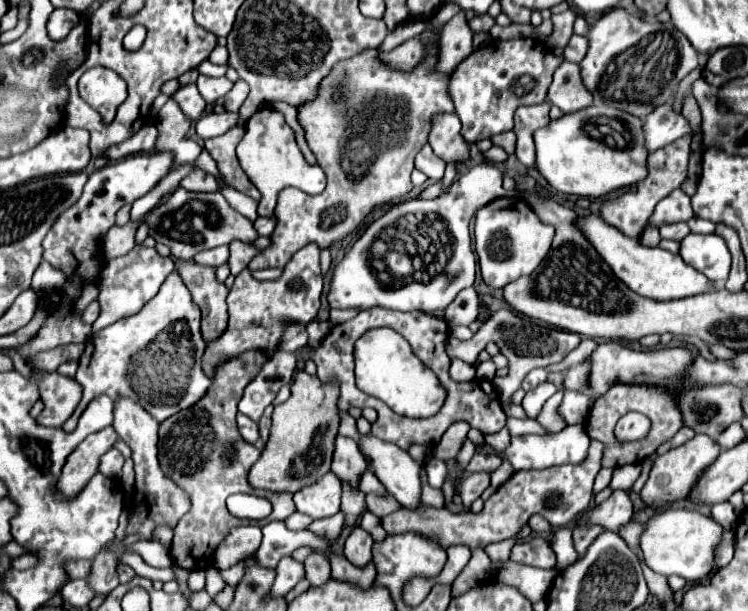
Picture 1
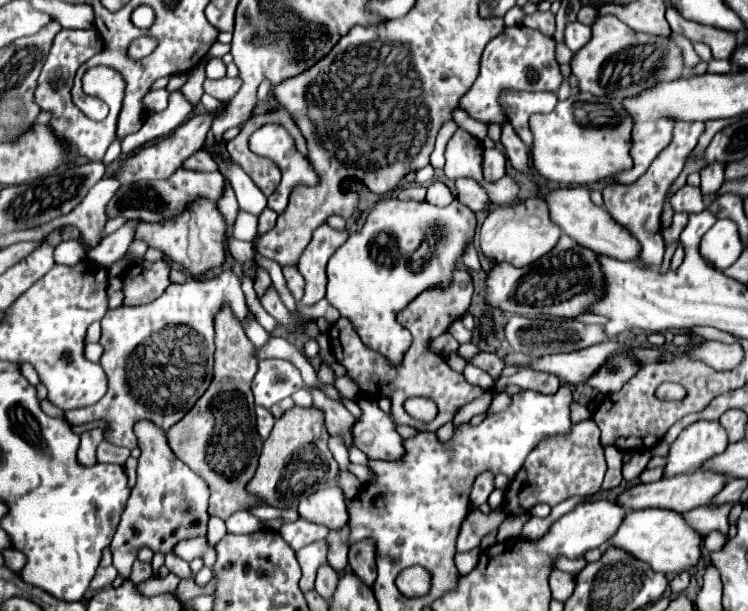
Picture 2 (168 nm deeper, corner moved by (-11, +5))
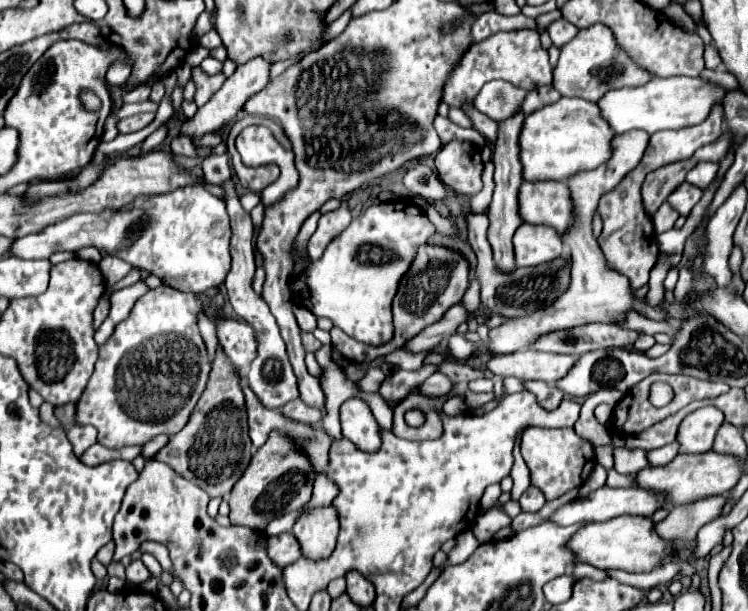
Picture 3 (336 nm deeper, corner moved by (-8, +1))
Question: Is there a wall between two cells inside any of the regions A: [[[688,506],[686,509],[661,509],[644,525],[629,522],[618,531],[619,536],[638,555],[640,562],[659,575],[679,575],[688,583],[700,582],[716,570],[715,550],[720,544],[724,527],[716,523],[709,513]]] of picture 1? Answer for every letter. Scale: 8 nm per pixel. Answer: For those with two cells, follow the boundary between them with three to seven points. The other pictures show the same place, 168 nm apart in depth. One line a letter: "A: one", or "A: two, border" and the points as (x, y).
A: two, border (644, 525), (638, 536), (637, 545), (643, 562)

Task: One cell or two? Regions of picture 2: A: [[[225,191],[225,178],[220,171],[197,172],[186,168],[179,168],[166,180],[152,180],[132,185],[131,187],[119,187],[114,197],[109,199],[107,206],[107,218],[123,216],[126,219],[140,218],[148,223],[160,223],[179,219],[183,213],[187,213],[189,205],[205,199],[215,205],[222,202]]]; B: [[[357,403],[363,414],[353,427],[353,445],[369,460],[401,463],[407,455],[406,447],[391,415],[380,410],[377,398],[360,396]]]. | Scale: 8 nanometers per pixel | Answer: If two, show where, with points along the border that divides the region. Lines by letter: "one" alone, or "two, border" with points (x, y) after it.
A: one
B: one

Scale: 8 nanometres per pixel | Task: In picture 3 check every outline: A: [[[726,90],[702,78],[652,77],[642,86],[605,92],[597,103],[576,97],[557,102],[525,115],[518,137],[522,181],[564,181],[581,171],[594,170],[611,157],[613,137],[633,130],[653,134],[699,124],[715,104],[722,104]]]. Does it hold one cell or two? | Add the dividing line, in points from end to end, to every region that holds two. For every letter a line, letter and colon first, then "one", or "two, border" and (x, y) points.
A: two, border (597, 103), (600, 117), (616, 134)

